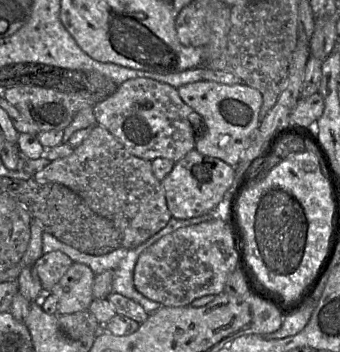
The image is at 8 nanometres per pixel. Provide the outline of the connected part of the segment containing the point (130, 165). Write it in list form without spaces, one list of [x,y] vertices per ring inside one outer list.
[[[99,124],[93,127],[90,135],[83,141],[80,146],[75,148],[73,153],[71,153],[69,156],[66,156],[62,159],[56,159],[54,161],[46,161],[43,156],[42,165],[33,172],[33,178],[41,183],[54,182],[62,184],[77,193],[95,213],[106,217],[115,223],[121,233],[121,246],[126,249],[135,249],[146,242],[150,237],[163,229],[172,218],[167,207],[166,198],[161,186],[161,182],[154,176],[151,161],[141,159],[129,153],[125,147],[105,127]]]

